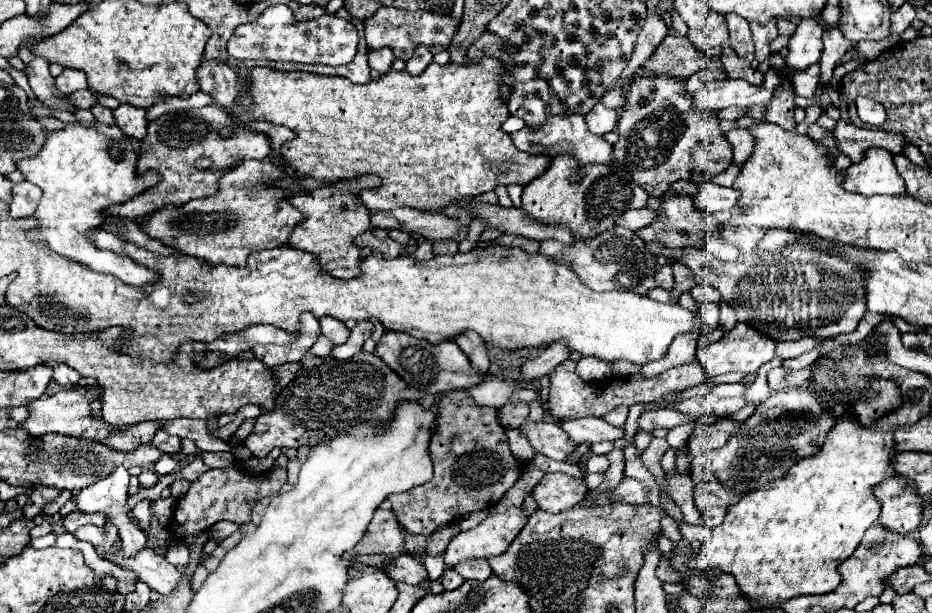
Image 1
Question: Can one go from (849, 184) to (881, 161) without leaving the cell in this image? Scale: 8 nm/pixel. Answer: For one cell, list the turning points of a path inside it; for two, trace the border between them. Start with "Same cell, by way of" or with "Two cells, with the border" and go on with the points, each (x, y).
Same cell, by way of (870, 172)

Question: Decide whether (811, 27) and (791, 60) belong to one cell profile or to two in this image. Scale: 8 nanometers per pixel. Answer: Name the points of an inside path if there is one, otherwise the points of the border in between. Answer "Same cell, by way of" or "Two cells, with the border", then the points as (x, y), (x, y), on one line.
Same cell, by way of (798, 52)

